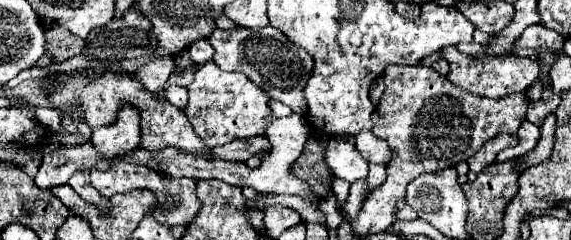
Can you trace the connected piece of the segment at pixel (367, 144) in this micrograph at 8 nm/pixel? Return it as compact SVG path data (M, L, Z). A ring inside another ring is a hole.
M361 131L355 137L355 147L363 155L363 159L368 163L382 164L386 166L391 159L391 150L386 141L377 139L371 131Z

